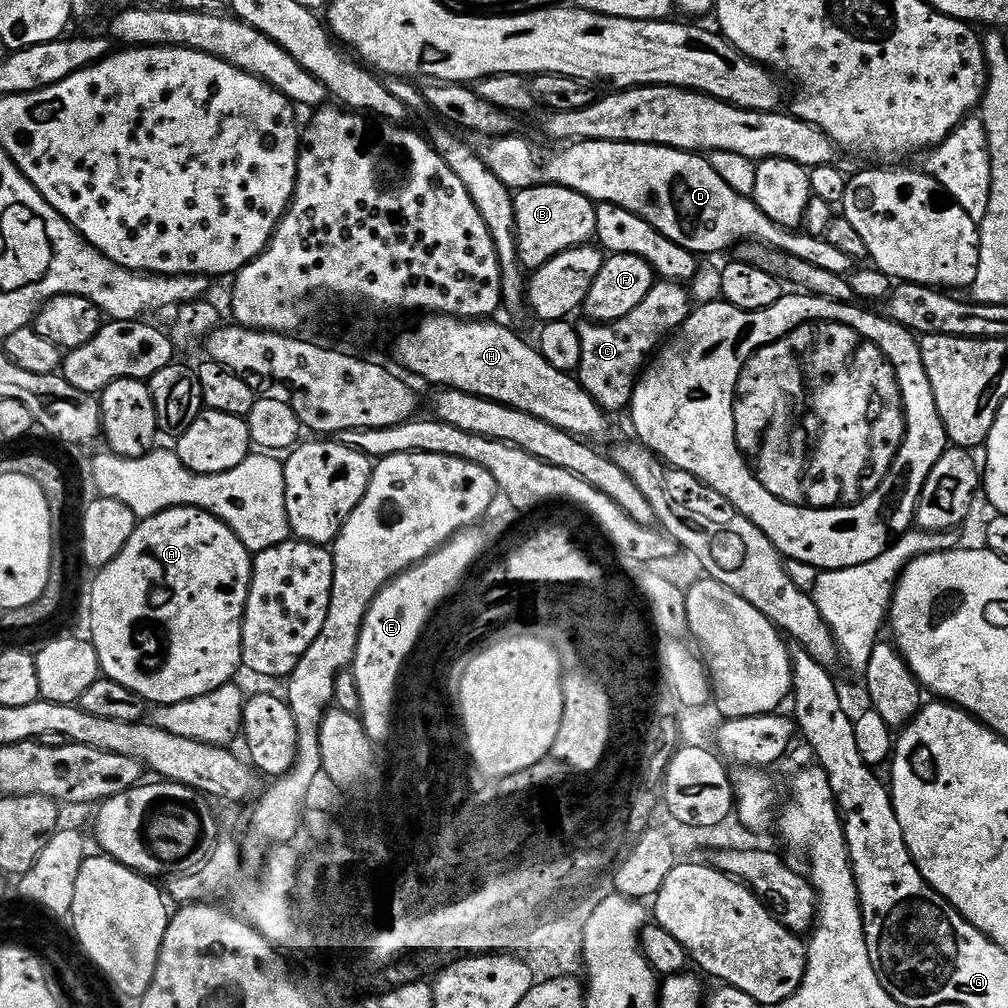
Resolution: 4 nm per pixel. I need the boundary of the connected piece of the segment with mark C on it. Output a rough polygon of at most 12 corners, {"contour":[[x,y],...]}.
{"contour":[[653,284],[626,318],[579,325],[578,379],[615,414],[650,357],[694,311]]}

